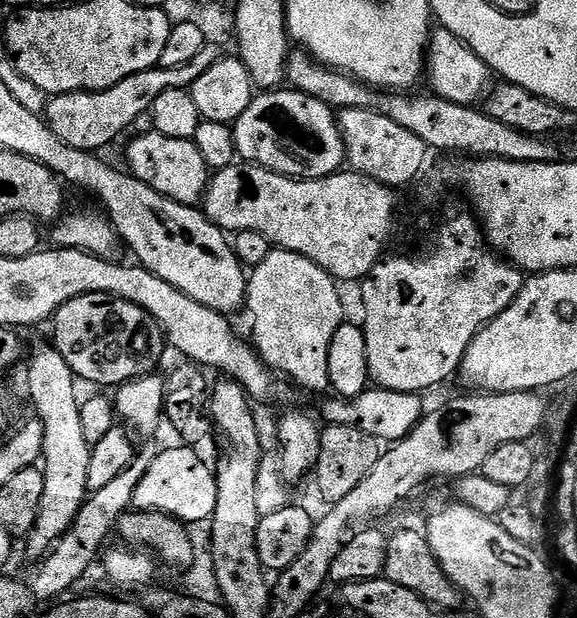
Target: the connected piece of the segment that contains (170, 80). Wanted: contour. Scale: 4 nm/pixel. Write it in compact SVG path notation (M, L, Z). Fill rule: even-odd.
M208 45L205 49L201 49L201 53L197 53L197 57L193 57L193 61L189 61L189 65L181 65L177 69L150 67L141 73L133 73L133 77L125 77L125 81L117 81L117 85L104 91L74 91L64 95L52 95L47 100L45 112L47 124L53 129L53 133L57 133L57 137L61 137L61 141L65 141L65 145L73 145L73 149L92 153L102 152L102 147L109 146L122 131L129 130L142 115L144 118L150 112L153 101L161 97L161 93L169 93L169 89L191 88L197 77L201 77L201 73L205 73L205 69L212 67L219 58L221 51L218 51L215 45Z

